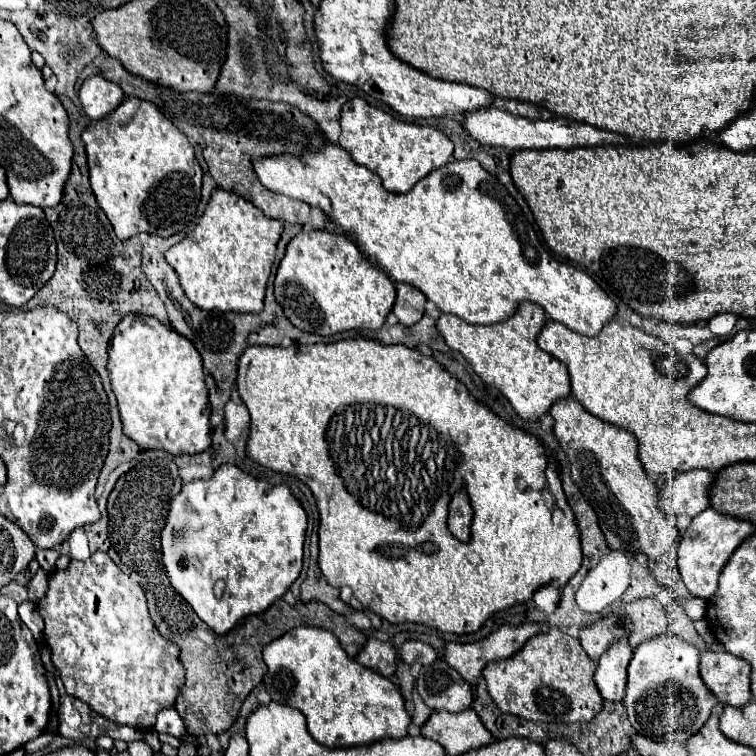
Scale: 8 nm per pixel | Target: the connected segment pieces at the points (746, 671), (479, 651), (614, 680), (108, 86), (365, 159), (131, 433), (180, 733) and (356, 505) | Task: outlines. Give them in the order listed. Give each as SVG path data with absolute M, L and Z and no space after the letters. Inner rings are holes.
M704 651L700 661L704 683L714 691L720 703L742 707L752 699L750 663L726 651Z
M522 623L522 625L502 625L498 627L494 633L490 633L488 637L474 641L474 643L446 643L446 653L442 655L442 659L446 663L450 663L450 667L454 667L464 681L468 681L470 685L476 685L482 669L486 667L486 663L496 661L496 659L506 659L510 655L514 655L516 651L520 651L524 647L524 643L540 633L540 623Z
M626 639L614 641L598 659L594 681L604 701L622 701L626 687L626 667L632 659L632 647Z
M100 75L88 77L80 87L80 103L86 115L94 121L112 113L122 103L122 99L124 99L122 89L116 83L102 79Z
M354 97L342 107L340 125L342 135L338 143L350 153L354 163L364 165L366 169L376 173L390 193L408 193L432 169L446 165L454 153L454 143L442 131L398 121L386 111L368 105L360 97Z
M126 315L114 329L108 347L108 373L118 401L122 433L136 441L140 449L162 449L172 455L202 453L210 447L210 407L204 383L202 359L196 347L174 329L146 315Z
M174 707L158 713L158 721L156 721L154 729L156 729L158 733L174 735L176 739L184 739L184 737L188 735L188 733L186 733L186 725L184 725L184 721L182 721L182 717L178 715L178 711L176 711Z
M356 337L356 339L342 339L336 343L316 343L316 345L290 345L290 347L270 347L270 345L250 345L238 359L238 377L236 387L240 399L244 401L250 413L250 433L246 441L246 453L256 463L270 467L280 473L294 475L302 479L314 499L320 513L320 555L318 567L326 581L332 587L350 587L354 597L366 605L370 611L378 613L390 623L422 623L430 625L442 633L474 633L478 631L484 621L506 607L516 603L530 601L534 591L554 583L558 587L566 585L570 577L578 571L582 563L582 547L578 525L574 513L566 503L566 495L562 491L562 483L558 479L556 467L548 463L546 451L542 449L540 441L502 421L496 413L488 407L478 403L470 397L464 383L454 379L446 369L442 369L432 357L422 355L418 349L410 349L406 345L382 345L372 339ZM464 489L472 503L474 519L472 519L472 541L460 543L452 539L446 527L446 509L450 497Z

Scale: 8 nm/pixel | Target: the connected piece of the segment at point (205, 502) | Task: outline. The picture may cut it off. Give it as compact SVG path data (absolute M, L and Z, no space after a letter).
M220 465L214 475L210 479L198 479L198 481L190 481L184 483L184 487L180 489L180 493L170 501L170 509L168 509L168 517L166 523L160 531L160 551L162 551L162 565L168 577L168 583L172 585L172 589L182 595L182 599L196 611L196 615L218 635L228 633L242 617L246 615L254 615L254 613L262 613L264 609L268 609L276 599L280 599L290 585L298 579L300 571L302 571L302 547L304 547L304 537L306 537L306 513L300 507L300 503L296 501L296 497L290 493L290 489L286 485L270 485L268 481L260 481L250 477L248 473L244 473L242 469L238 469L236 465Z

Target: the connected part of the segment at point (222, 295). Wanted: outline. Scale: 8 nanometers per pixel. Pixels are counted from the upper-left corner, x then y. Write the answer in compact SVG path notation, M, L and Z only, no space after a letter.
M218 187L194 231L170 247L166 259L178 273L186 297L200 309L260 313L280 235L280 221L266 217L240 195Z

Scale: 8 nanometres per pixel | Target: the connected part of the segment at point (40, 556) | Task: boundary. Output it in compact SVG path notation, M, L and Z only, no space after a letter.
M37 549L35 559L38 561L40 567L48 573L56 570L56 561L59 554L53 549Z

